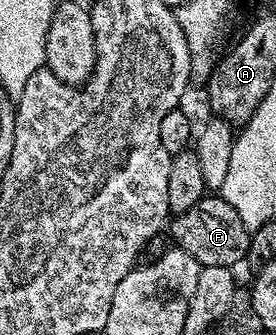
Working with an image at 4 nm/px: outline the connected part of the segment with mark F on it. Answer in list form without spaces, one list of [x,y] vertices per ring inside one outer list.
[[[204,195],[189,211],[178,214],[170,222],[169,236],[176,246],[184,249],[202,267],[235,267],[247,256],[251,234],[247,224],[241,223],[241,217],[222,195]]]

